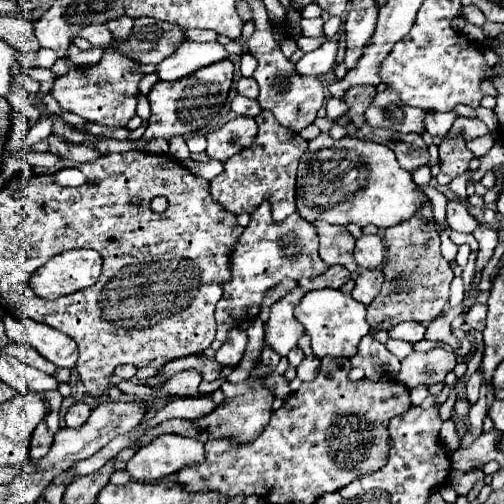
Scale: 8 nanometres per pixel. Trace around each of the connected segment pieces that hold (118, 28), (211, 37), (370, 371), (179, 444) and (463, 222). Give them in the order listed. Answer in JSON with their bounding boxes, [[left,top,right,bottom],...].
[[108,15,134,41],[188,29,218,41],[350,333,400,381],[126,435,204,483],[446,201,478,233]]

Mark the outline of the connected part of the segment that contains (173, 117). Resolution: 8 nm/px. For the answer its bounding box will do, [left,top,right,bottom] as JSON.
[142,59,234,141]

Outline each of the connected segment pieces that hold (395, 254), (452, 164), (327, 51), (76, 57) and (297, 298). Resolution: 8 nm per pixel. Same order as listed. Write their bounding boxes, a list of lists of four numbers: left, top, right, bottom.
[[366,203,454,333],[436,135,474,185],[296,37,340,75],[66,44,103,67],[266,285,306,355]]

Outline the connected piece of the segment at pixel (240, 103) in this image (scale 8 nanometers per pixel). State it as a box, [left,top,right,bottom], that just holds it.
[230,95,262,117]

